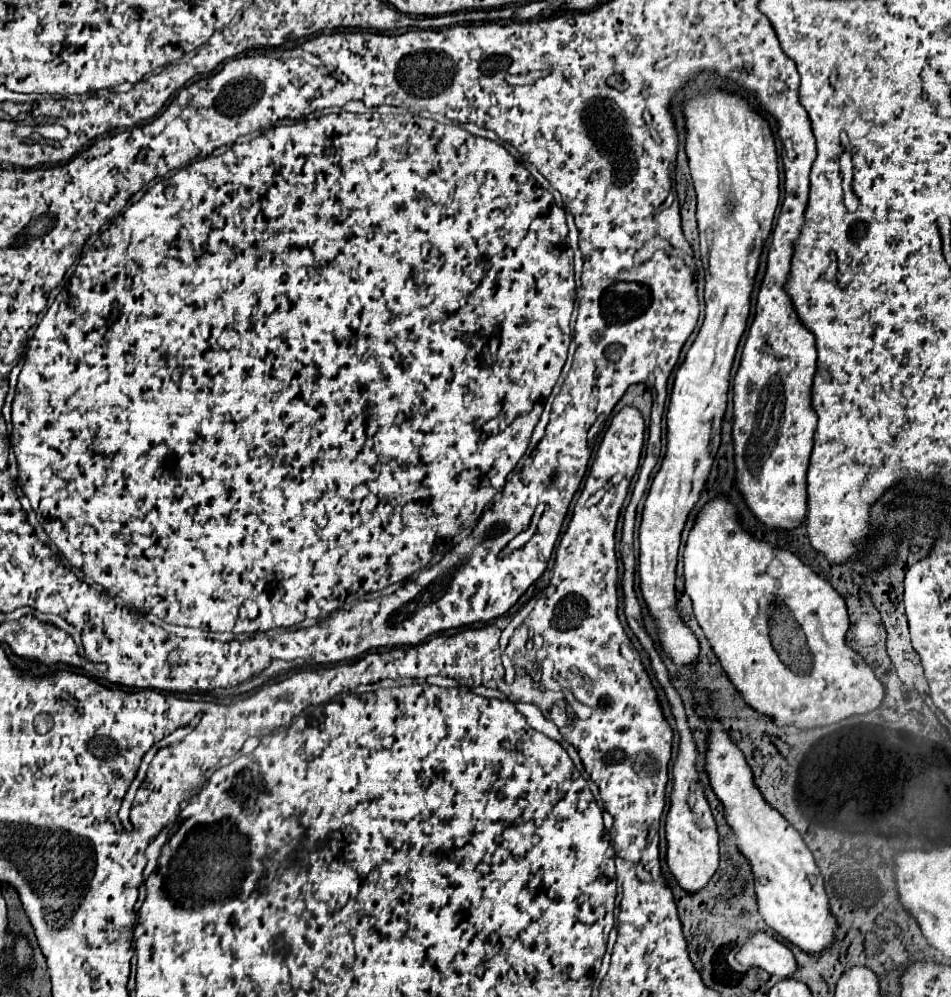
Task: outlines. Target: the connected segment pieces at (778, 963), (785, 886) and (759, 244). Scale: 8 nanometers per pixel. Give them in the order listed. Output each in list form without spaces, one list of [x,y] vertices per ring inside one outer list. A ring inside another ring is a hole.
[[[764,932],[754,934],[742,946],[738,952],[738,962],[744,966],[760,966],[778,978],[792,978],[798,968],[790,948]]]
[[[714,720],[708,728],[710,736],[706,770],[716,796],[724,804],[726,820],[736,832],[736,844],[752,864],[756,876],[758,910],[762,918],[776,934],[804,952],[812,956],[824,954],[836,940],[838,918],[830,910],[824,878],[810,848],[802,840],[800,832],[780,812],[764,802],[752,782],[752,772],[744,760],[744,754],[738,750],[738,746],[734,746],[724,728]]]
[[[710,90],[686,104],[686,154],[698,200],[700,254],[706,276],[706,316],[690,346],[684,364],[676,372],[666,414],[666,456],[648,490],[640,522],[638,574],[644,600],[656,618],[664,652],[676,664],[692,664],[698,658],[698,640],[676,614],[674,572],[680,534],[694,508],[714,456],[721,444],[722,416],[726,412],[730,370],[738,342],[746,330],[750,296],[760,266],[764,244],[772,232],[778,206],[778,156],[772,132],[746,100]]]

